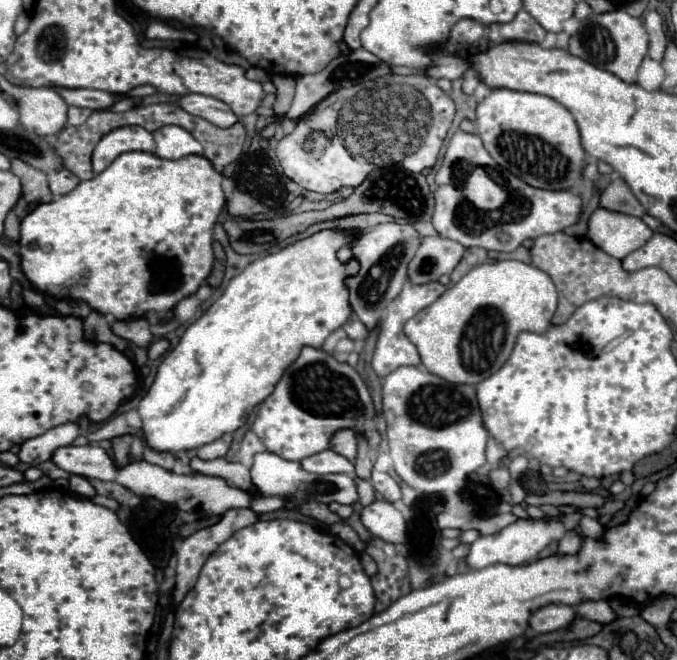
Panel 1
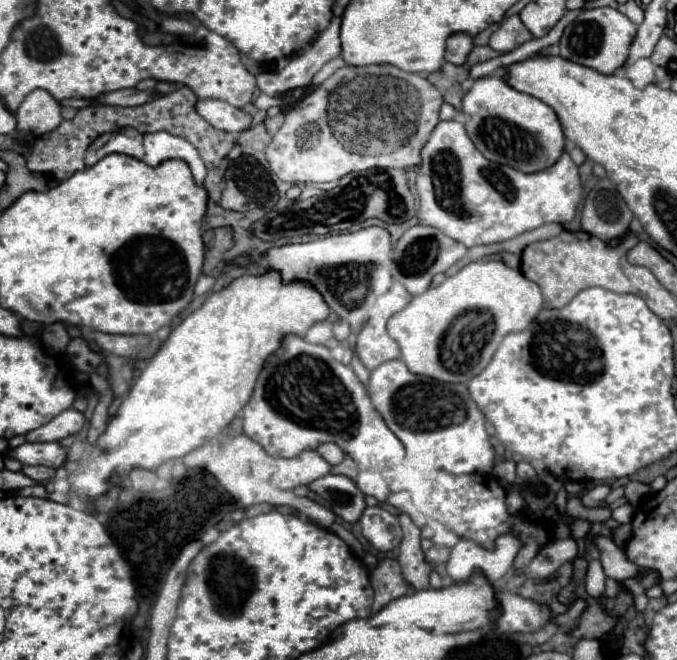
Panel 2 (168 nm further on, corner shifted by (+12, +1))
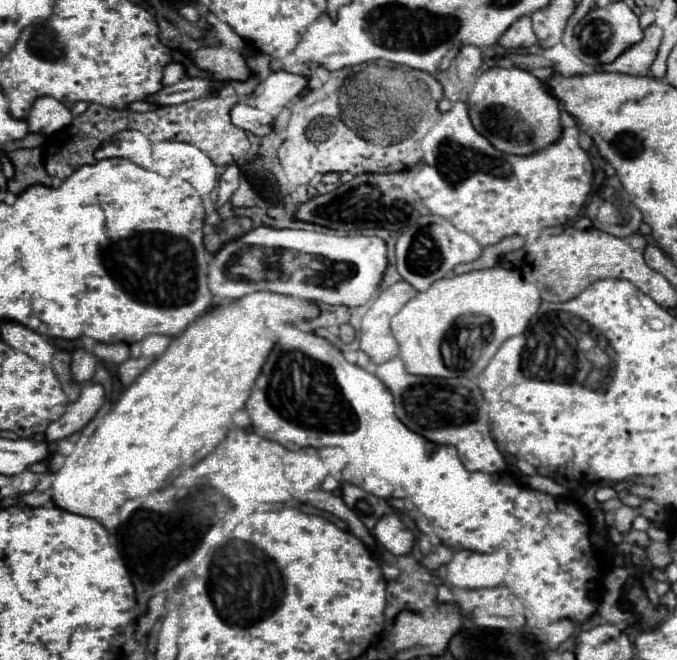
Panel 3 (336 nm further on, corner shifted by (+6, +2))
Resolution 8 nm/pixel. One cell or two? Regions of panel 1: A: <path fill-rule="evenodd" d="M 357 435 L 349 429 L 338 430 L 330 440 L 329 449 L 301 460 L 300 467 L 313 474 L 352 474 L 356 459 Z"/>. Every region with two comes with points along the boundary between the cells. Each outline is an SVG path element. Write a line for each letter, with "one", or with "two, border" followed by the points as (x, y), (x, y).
A: two, border (328, 449), (335, 450), (352, 462)

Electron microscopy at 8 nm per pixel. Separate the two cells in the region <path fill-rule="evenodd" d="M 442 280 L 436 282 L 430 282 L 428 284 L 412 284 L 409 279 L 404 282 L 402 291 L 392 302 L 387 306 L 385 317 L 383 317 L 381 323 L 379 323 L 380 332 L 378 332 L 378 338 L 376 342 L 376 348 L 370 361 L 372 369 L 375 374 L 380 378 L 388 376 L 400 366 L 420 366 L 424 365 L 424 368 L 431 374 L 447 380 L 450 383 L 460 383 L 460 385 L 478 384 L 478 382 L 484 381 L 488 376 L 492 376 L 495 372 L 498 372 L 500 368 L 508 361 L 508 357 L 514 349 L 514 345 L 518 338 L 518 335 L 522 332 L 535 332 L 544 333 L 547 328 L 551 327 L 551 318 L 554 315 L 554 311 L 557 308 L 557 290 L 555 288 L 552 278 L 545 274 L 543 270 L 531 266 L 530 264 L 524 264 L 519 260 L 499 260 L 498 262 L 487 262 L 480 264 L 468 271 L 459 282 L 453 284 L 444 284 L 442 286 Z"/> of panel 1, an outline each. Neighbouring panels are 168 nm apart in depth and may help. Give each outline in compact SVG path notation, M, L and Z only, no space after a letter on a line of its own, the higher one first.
M499 260L498 262L486 261L486 263L480 264L480 266L476 266L468 271L459 282L448 284L444 294L440 295L437 300L430 304L430 306L422 309L416 316L413 316L410 320L407 320L407 322L404 323L403 330L408 340L416 346L418 355L420 355L421 365L424 365L424 368L426 368L428 372L435 374L450 383L460 383L460 385L478 384L478 382L482 382L485 378L488 378L488 376L492 376L492 374L498 372L504 363L508 361L508 357L510 356L512 349L514 349L519 334L527 331L544 333L547 328L551 327L551 318L554 315L554 311L556 311L557 301L558 296L554 282L548 274L543 272L543 270L531 266L530 264L524 264L524 262L520 262L519 260Z
M409 279L404 282L402 291L392 302L387 306L385 317L383 317L381 323L379 323L380 332L378 332L378 338L376 342L376 348L370 361L372 369L375 374L380 378L388 376L400 366L420 366L421 360L418 355L416 346L408 340L406 334L404 334L404 323L410 320L413 316L416 316L422 309L430 306L432 302L437 300L440 295L444 294L447 290L448 284L442 286L442 280L436 282L430 282L428 284L412 284Z

